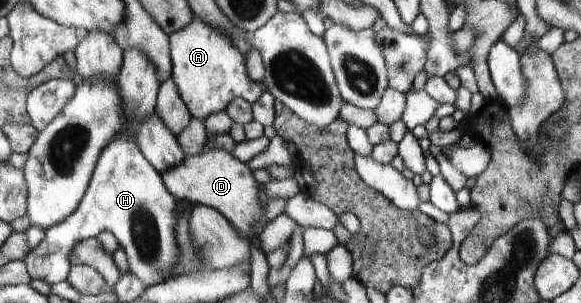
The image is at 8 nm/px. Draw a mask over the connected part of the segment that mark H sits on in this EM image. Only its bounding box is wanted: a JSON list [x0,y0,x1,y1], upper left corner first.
[26,130,184,285]

